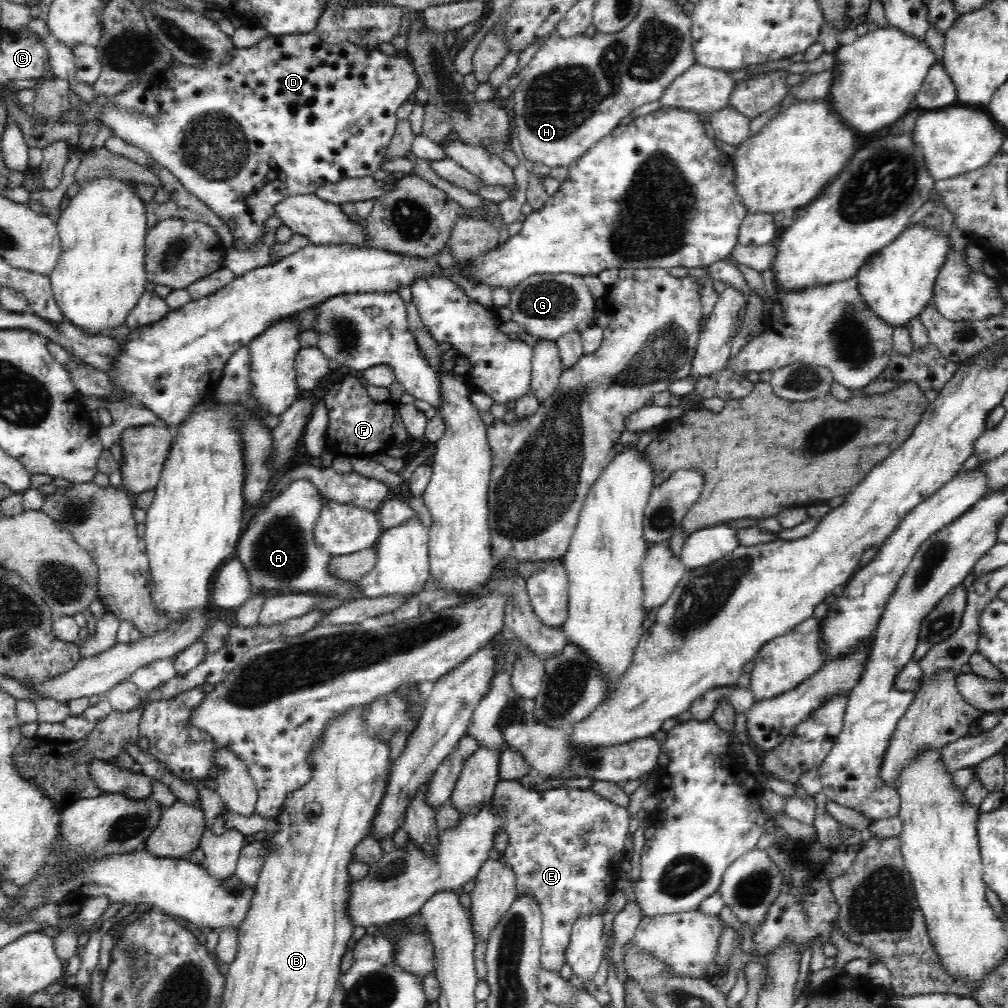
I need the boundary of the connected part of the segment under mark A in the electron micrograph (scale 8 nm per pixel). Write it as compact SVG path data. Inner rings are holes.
M296 480L274 498L266 510L250 522L248 530L239 538L235 548L236 558L244 565L251 586L278 591L280 595L297 592L307 594L338 594L340 598L352 600L354 584L346 579L332 577L328 567L330 554L314 543L314 528L322 510L320 492L309 480Z

